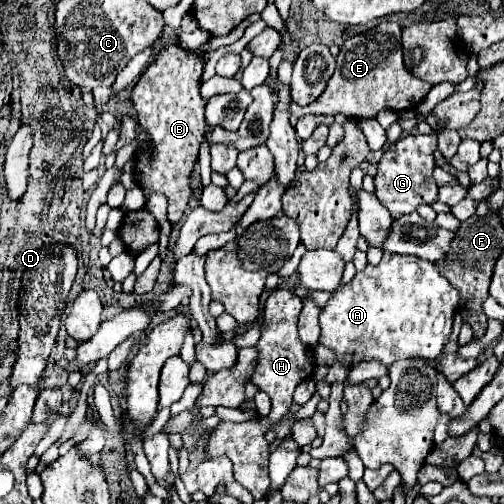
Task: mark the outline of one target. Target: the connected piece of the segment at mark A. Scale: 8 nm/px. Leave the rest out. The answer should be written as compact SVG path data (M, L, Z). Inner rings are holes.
M386 251L378 267L368 265L366 271L356 273L356 277L348 285L332 293L330 303L322 309L320 315L320 343L332 347L336 351L336 361L346 363L350 367L370 359L378 359L384 365L410 357L436 359L442 353L442 347L448 343L452 331L452 315L458 305L458 289L454 289L450 281L440 275L438 267L432 261L414 259L410 255L394 255Z

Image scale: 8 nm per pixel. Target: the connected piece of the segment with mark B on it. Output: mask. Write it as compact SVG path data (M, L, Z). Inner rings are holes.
M164 45L162 51L158 53L156 61L142 73L142 77L138 79L138 83L134 85L132 93L130 93L130 101L134 105L136 111L136 121L140 125L140 129L144 133L148 133L148 141L144 143L144 147L134 155L134 177L138 187L144 191L144 197L148 197L148 193L156 191L168 197L170 205L168 205L168 221L172 225L176 225L190 201L192 189L190 185L190 175L194 169L194 163L198 161L198 149L200 143L206 139L206 135L210 133L210 127L204 119L204 99L200 95L200 77L206 65L206 57L204 57L204 45L200 45L196 51L190 51L188 47L178 45Z

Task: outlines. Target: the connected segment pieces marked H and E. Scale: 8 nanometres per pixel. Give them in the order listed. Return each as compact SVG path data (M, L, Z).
M276 289L268 295L264 305L264 325L262 325L262 337L258 341L258 367L254 371L252 383L264 391L272 401L272 413L270 421L278 423L292 407L292 393L298 387L298 383L306 381L314 373L314 349L304 345L298 337L298 315L302 311L302 299L296 297L292 291Z
M382 21L378 27L360 33L356 37L350 37L336 57L336 71L326 91L310 107L298 107L296 103L292 103L290 105L292 115L302 117L308 113L322 113L322 115L342 113L346 117L366 119L376 117L382 109L390 109L396 113L414 109L432 89L432 85L410 75L410 71L406 69L402 59L400 31L402 29L398 23Z

